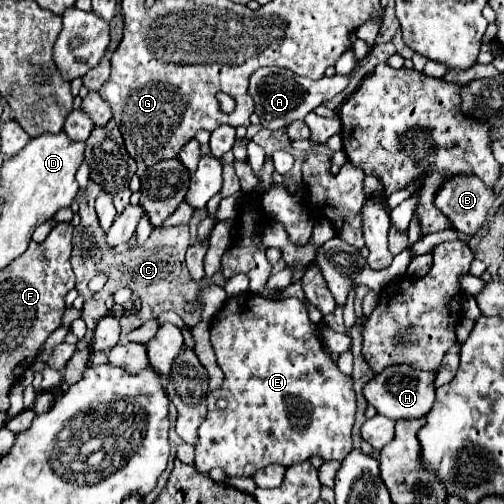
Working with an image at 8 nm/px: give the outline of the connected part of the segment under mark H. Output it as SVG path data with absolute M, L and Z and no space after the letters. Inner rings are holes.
M397 365L387 367L383 373L375 375L363 389L363 395L369 405L377 409L379 415L391 417L391 419L419 419L425 417L435 401L435 373L413 369L409 365Z

